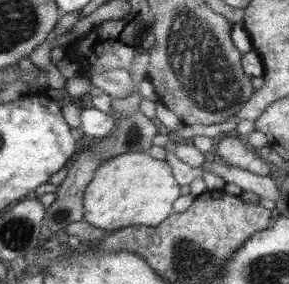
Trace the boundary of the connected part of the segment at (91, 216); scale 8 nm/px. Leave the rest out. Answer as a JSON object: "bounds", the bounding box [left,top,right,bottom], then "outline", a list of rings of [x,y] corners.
{"bounds":[83,152,179,232],"outline":[[[148,152],[123,153],[99,165],[83,199],[84,220],[109,232],[133,225],[157,227],[174,211],[178,197],[179,182],[173,179],[165,160],[154,159]]]}

